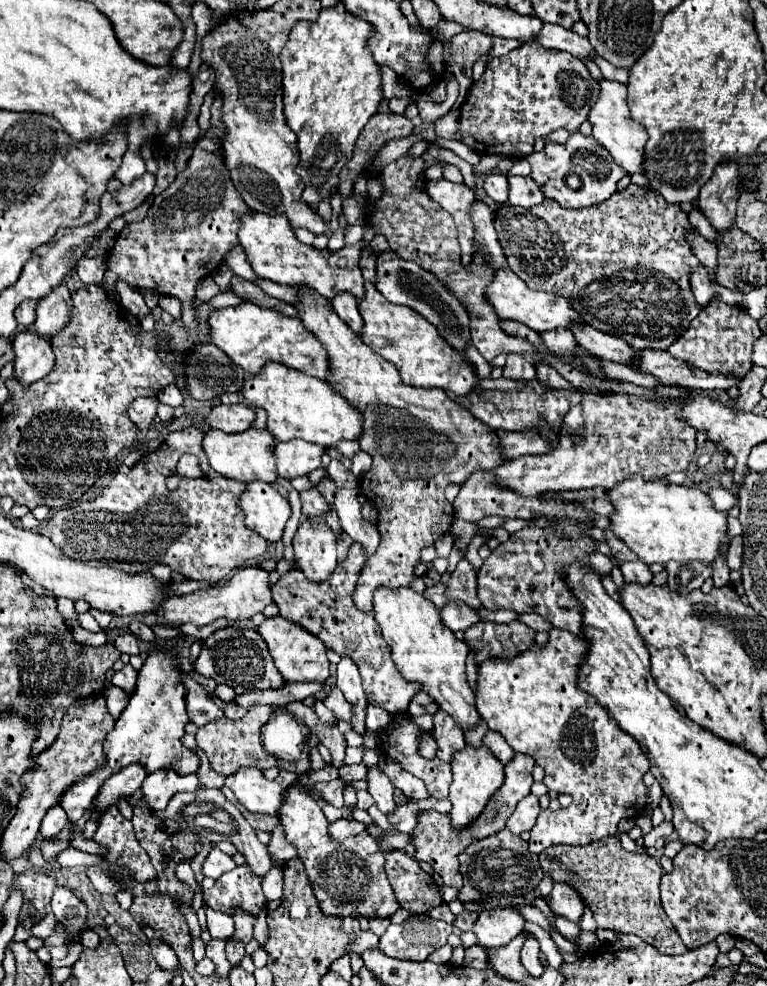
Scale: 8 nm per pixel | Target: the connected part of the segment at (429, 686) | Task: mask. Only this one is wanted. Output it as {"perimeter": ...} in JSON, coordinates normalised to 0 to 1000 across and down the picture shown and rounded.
{"perimeter":[[[494,595],[486,605],[486,618],[525,689],[549,693],[549,701],[554,701],[575,721],[585,723],[604,741],[622,737],[627,727],[619,719],[619,703],[606,685],[606,668],[611,658],[606,650],[598,650],[591,640],[575,632],[572,618],[536,595]]]}

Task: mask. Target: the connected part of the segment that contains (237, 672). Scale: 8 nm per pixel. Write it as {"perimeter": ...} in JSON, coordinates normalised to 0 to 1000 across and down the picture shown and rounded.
{"perimeter":[[[301,632],[299,636],[286,638],[275,642],[270,648],[265,648],[262,664],[254,670],[252,678],[254,683],[259,681],[259,685],[265,687],[278,687],[283,693],[306,697],[312,703],[322,699],[322,691],[330,691],[335,699],[364,699],[372,693],[356,674],[356,668],[348,660],[343,646],[325,632]]]}

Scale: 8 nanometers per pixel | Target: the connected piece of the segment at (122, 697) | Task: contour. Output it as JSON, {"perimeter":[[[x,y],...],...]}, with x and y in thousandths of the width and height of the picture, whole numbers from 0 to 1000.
{"perimeter":[[[145,695],[140,697],[137,701],[137,707],[140,707],[140,717],[142,717],[142,723],[153,729],[158,725],[158,721],[166,717],[166,711],[168,711],[168,703],[160,703],[160,699]]]}

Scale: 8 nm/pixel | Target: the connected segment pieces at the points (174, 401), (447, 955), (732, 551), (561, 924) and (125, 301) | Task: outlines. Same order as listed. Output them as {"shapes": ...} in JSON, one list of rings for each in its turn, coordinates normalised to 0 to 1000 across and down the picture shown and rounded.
{"shapes":[[[[218,390],[213,397],[205,399],[205,405],[215,411],[226,411],[226,413],[233,413],[239,409],[239,403],[233,399],[233,395],[228,390]]],[[[578,958],[578,960],[567,962],[567,967],[562,967],[559,975],[565,975],[565,977],[583,977],[588,973],[588,965],[591,965],[588,958]]],[[[956,545],[948,559],[948,571],[953,579],[961,579],[966,575],[966,563],[969,563],[969,549],[966,545]]],[[[726,930],[726,942],[729,942],[729,946],[734,948],[734,950],[739,950],[742,954],[747,954],[752,948],[755,948],[755,938],[752,936],[744,936],[744,934],[739,934],[739,932],[734,932],[734,930]]],[[[153,285],[153,295],[155,295],[155,301],[158,301],[158,309],[171,315],[181,326],[186,326],[192,319],[197,319],[197,313],[189,309],[186,301],[181,295],[171,293],[166,287],[160,285]]]]}

